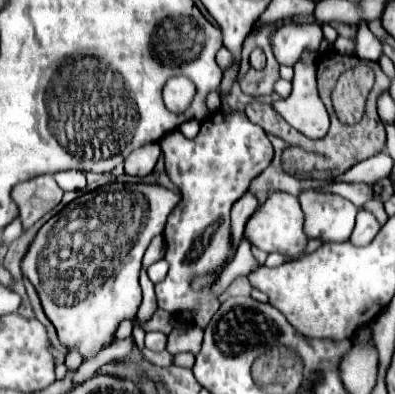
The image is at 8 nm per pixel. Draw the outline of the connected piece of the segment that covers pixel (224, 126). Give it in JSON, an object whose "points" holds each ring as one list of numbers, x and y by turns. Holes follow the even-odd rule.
{"points":[[243,110,235,112,213,112,209,118,201,123,199,136,193,140,185,138,179,130,173,130,165,135,165,140,159,142,163,156,165,156,165,170,173,184,181,190,183,198,169,214,169,220,165,224,165,242,167,252,165,260,169,262,169,274,163,282,155,284,155,294,158,308,169,310,171,314,179,314,183,310,195,312,195,324,205,328,211,320,211,316,219,310,219,300,213,296,211,285,217,281,224,267,233,258,233,248,230,241,230,212,231,206,247,192,249,182,261,174,271,158,273,158,273,146,267,138,267,134,261,130,261,126,253,124],[197,272,217,272,215,280,209,286,205,286,205,292,189,292,189,278,193,278]]}

